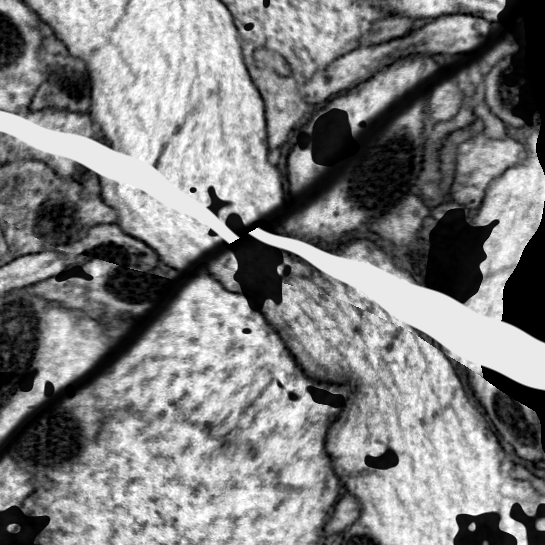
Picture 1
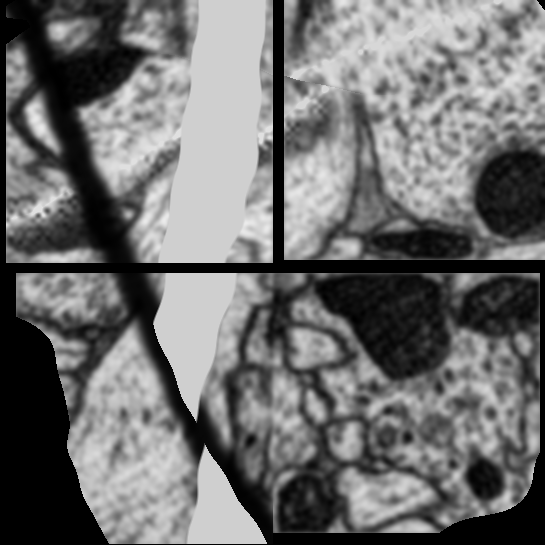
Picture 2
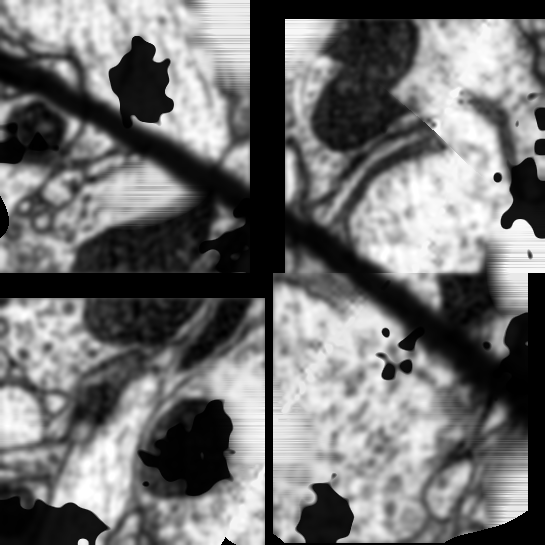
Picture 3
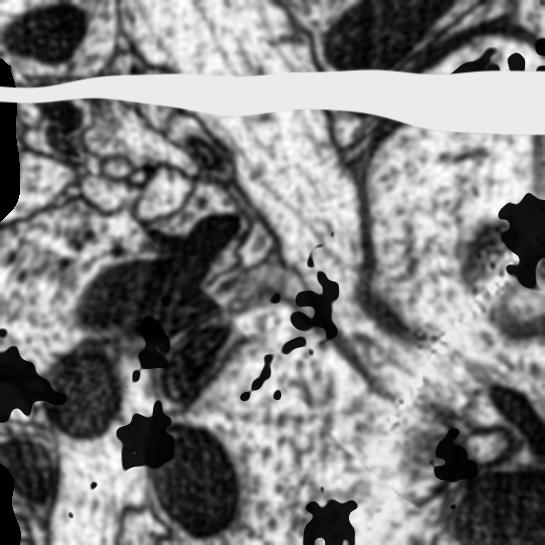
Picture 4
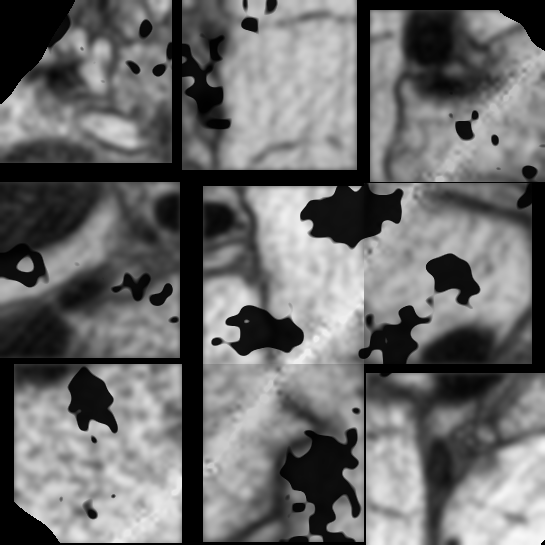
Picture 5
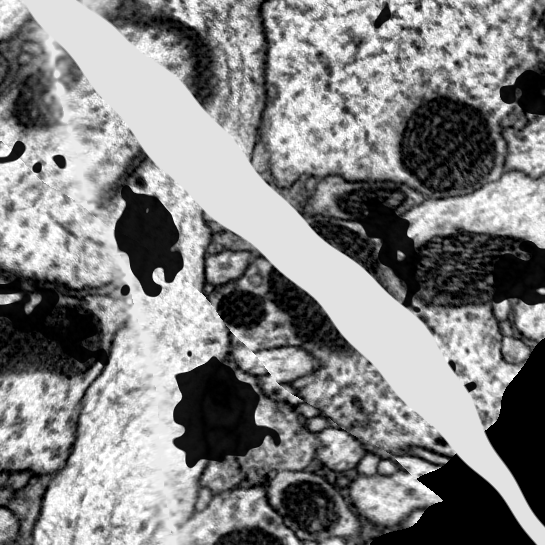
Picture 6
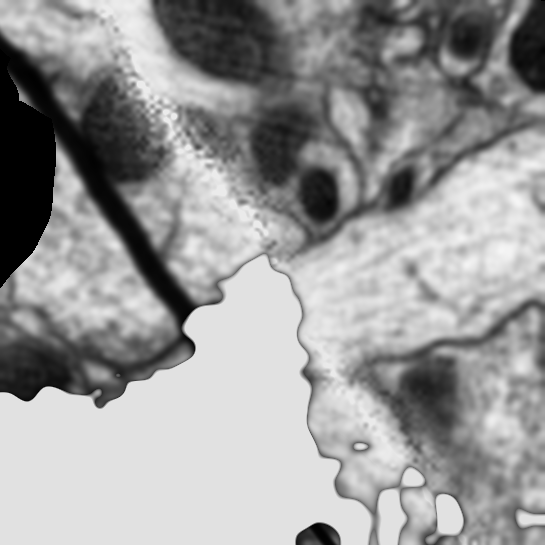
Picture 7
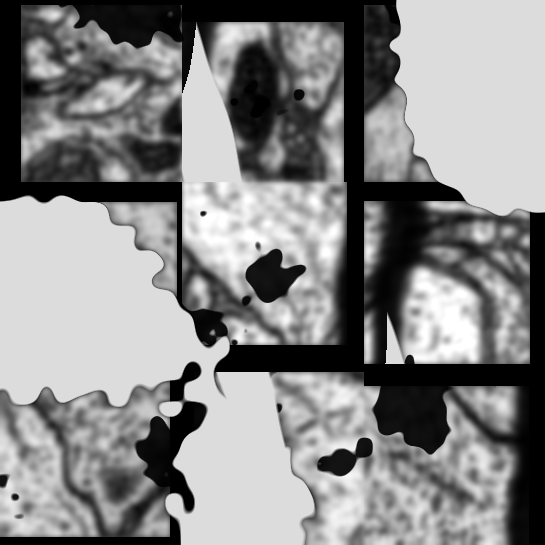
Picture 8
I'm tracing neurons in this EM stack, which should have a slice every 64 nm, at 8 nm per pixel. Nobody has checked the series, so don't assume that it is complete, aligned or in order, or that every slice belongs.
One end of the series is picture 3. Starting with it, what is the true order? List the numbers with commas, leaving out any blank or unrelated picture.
3, 2, 4, 6, 7, 8, 5, 1

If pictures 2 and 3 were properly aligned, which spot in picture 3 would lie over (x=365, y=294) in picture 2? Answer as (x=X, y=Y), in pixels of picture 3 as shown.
(x=185, y=227)

